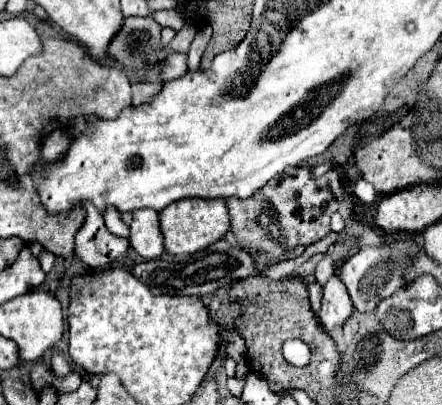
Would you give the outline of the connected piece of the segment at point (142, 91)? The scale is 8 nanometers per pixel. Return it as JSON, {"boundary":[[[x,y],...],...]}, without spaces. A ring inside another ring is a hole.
{"boundary":[[[154,81],[154,83],[132,83],[132,105],[144,105],[150,103],[154,99],[154,95],[158,95],[162,91],[164,83],[162,81]]]}

